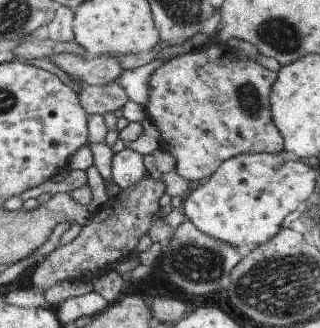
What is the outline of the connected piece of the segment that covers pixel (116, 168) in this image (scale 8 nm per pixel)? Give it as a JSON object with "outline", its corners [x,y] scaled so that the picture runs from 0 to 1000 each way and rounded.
{"outline":[[[397,448],[391,460],[359,473],[359,485],[353,485],[353,558],[372,564],[378,582],[409,582],[416,570],[428,570],[453,546],[453,534],[466,534],[466,527],[453,515],[441,466]]]}

